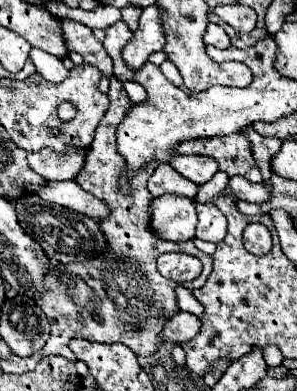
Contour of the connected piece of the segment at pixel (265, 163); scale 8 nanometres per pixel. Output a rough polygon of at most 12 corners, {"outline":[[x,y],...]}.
{"outline":[[251,125],[241,133],[249,139],[263,179],[271,177],[271,155],[279,139],[261,137]]}

